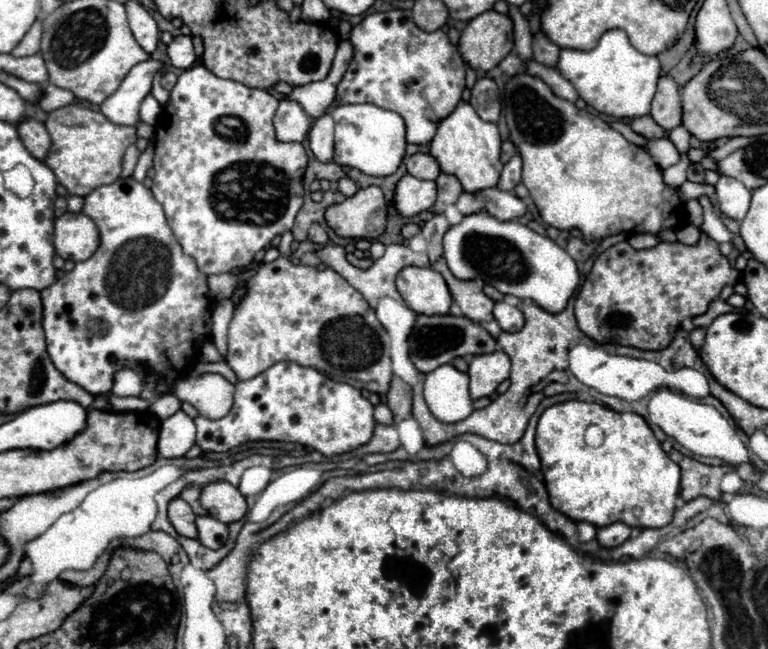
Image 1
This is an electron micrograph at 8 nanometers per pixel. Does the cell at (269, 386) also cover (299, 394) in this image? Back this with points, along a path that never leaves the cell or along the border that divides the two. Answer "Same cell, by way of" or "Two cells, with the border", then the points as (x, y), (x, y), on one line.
Same cell, by way of (284, 384)

